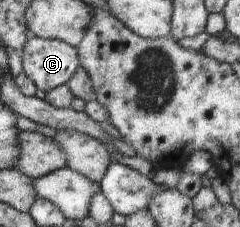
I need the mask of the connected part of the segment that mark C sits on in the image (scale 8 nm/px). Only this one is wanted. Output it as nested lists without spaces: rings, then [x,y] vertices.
[[[31,35],[24,64],[27,74],[46,93],[66,85],[82,66],[80,52],[61,39]]]

